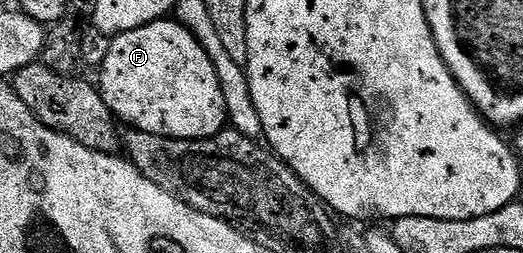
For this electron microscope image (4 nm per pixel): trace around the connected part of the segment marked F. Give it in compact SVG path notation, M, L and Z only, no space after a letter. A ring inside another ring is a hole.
M177 19L118 33L111 38L109 55L97 76L97 88L112 114L132 130L200 141L217 135L228 124L225 95L213 59Z

